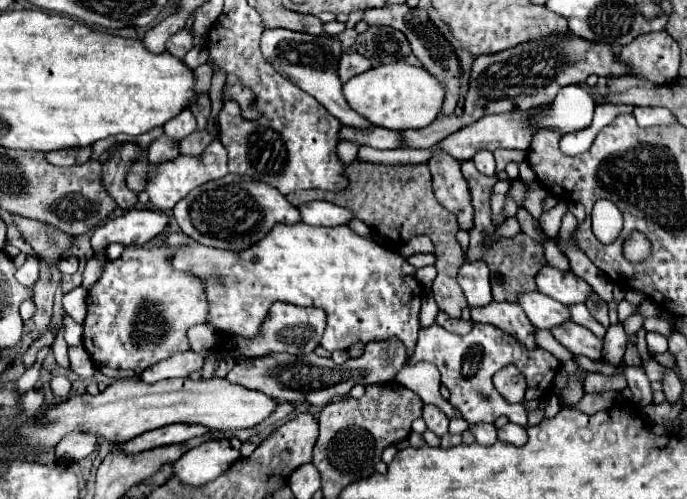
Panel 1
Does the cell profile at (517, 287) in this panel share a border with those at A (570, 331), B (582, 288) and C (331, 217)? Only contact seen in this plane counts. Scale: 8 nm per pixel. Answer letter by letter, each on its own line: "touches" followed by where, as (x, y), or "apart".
A: apart
B: touches (536, 274)
C: apart

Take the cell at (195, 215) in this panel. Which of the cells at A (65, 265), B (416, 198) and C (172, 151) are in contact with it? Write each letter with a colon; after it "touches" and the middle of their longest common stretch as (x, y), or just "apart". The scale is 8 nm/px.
A: apart
B: touches (290, 202)
C: apart

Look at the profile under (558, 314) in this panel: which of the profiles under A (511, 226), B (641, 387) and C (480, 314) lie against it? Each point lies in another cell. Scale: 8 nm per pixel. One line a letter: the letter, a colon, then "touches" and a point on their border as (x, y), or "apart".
A: apart
B: apart
C: touches (526, 314)

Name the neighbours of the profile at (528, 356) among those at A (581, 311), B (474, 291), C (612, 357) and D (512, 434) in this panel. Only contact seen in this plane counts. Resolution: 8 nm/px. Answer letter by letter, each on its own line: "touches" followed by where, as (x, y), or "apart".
A: apart
B: apart
C: apart
D: touches (519, 425)

